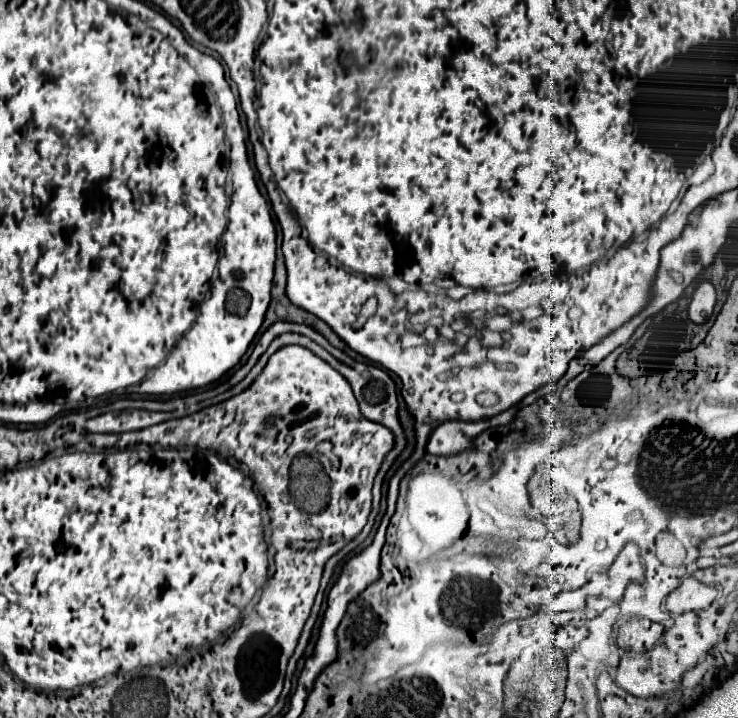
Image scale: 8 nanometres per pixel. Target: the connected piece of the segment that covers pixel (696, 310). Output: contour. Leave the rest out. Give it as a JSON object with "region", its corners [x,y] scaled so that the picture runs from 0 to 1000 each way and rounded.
{"region":[[[962,391],[946,394],[946,400],[943,400],[940,411],[938,411],[935,430],[932,430],[935,447],[940,447],[940,450],[954,450],[954,447],[965,439],[967,425],[970,425],[970,405],[967,405],[967,397],[965,397]]]}

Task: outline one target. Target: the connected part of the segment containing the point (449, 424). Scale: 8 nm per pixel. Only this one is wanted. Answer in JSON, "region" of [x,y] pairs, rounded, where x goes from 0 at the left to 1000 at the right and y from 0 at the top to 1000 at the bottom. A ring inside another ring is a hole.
{"region":[[[688,570],[672,581],[656,584],[656,586],[602,586],[593,592],[593,597],[585,597],[580,611],[580,631],[585,634],[610,634],[640,623],[640,614],[661,595],[667,592],[686,592],[696,584],[696,570]]]}

